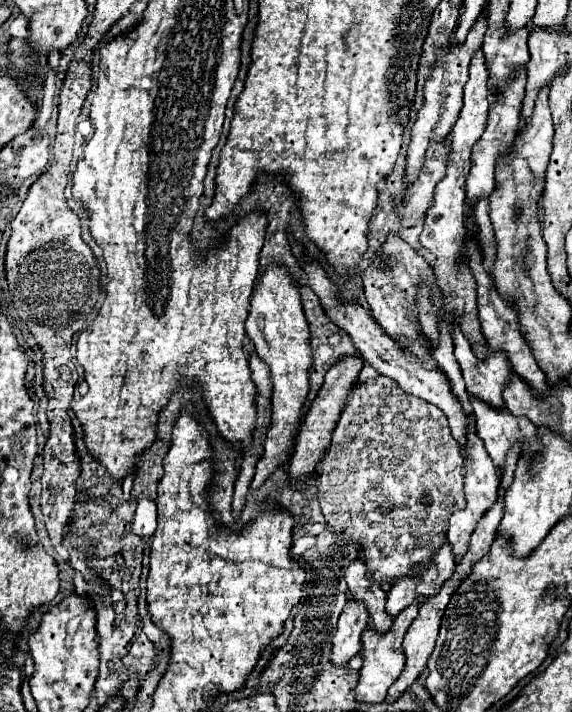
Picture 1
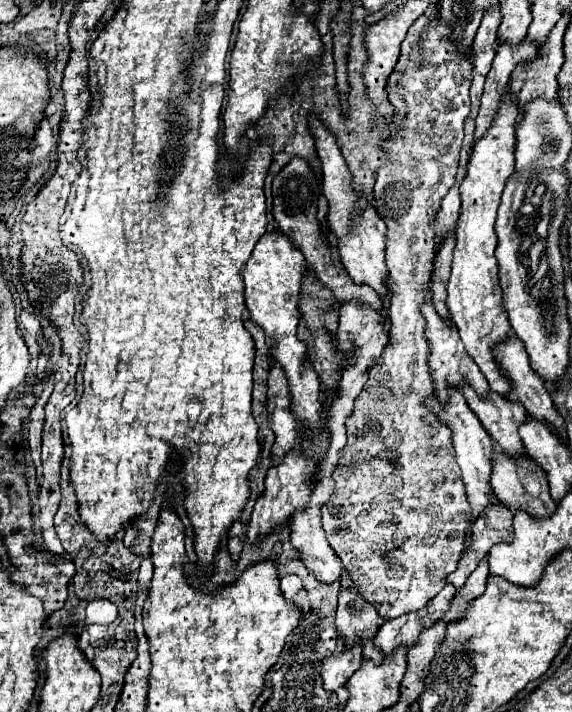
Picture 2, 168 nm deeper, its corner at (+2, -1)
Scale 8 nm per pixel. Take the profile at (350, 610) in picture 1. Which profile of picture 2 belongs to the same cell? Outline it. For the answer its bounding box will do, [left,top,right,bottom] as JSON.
[320,647,362,693]

